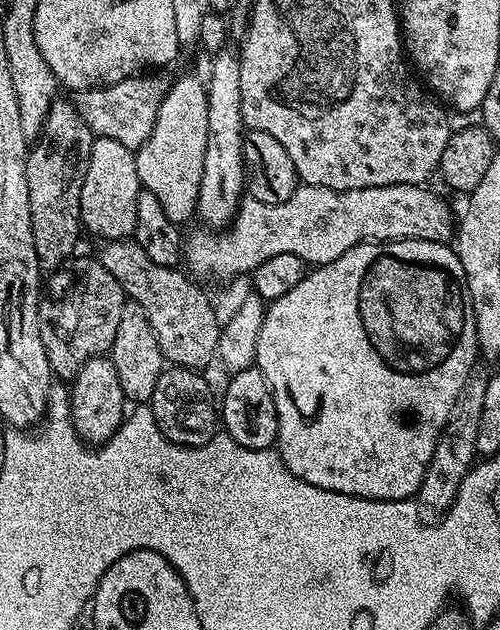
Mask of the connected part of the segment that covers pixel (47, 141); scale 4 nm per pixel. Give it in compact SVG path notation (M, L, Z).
M58 99L46 115L43 131L28 150L26 183L30 186L30 223L41 270L58 268L80 241L82 183L86 179L93 140L93 133L75 104Z

